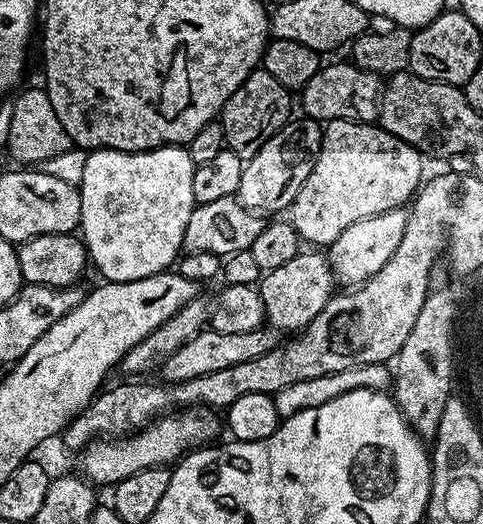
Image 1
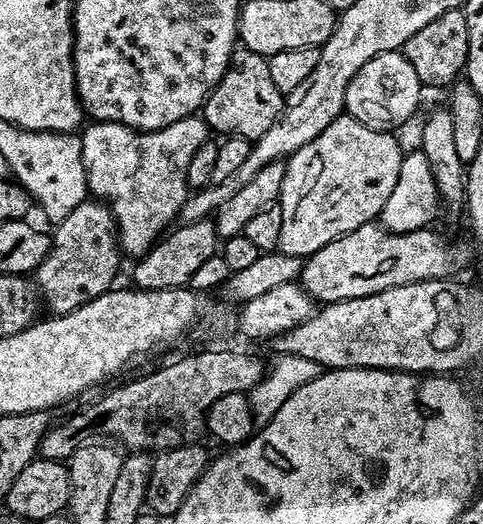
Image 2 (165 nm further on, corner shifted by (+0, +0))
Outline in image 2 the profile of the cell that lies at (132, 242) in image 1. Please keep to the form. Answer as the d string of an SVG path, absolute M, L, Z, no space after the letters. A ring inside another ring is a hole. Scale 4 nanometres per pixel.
M193 114L165 128L139 132L125 124L101 120L89 123L79 137L88 191L112 211L121 253L131 258L144 256L169 227L167 224L179 217L182 206L188 201L186 169L198 146L209 143L208 123Z

